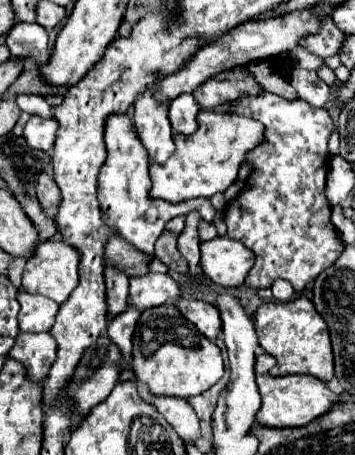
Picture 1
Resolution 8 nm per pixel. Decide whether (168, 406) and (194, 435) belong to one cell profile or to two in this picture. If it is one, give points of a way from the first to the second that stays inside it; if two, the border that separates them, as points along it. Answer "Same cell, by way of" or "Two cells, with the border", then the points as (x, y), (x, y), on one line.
Same cell, by way of (182, 417)

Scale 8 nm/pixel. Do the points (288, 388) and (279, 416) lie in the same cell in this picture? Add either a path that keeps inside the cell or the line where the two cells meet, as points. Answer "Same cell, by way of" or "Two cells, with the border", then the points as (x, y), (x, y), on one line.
Same cell, by way of (280, 400)

